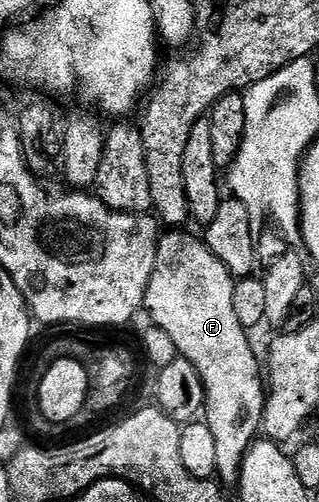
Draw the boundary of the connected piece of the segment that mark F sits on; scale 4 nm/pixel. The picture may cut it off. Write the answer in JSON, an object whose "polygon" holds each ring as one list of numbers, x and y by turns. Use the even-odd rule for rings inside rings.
{"polygon":[[168,230,161,235,160,242,156,245,156,261,144,295,143,307,146,312,148,308,152,315,151,323,170,334,170,342,174,342,177,353,190,361,194,370,198,370,204,382,206,423,214,433,214,450,218,454,216,476,225,485,235,485,240,479,244,457,248,455,248,449,256,443,258,433,264,427,264,412,268,404,266,376,263,371,260,373,262,360,256,357,256,352,244,333,246,325,238,322,238,314,234,314,237,281,226,270,226,266,222,266,222,262,214,258,214,254,199,235,191,236,184,231,188,230]]}

